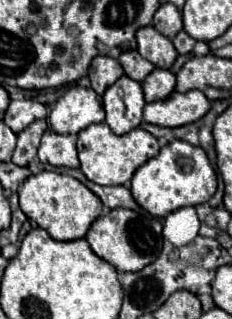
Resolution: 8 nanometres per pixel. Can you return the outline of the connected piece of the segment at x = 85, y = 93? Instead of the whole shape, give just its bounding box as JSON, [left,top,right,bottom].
[47,87,105,133]

